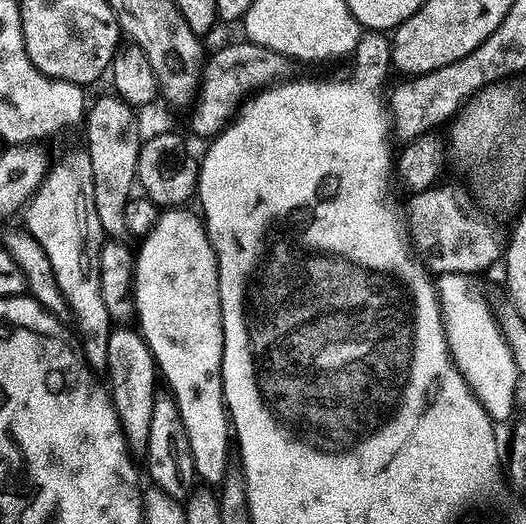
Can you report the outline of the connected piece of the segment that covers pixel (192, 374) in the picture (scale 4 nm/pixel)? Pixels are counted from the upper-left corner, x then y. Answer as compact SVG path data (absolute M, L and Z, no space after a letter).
M171 206L160 215L150 232L142 237L135 258L133 312L139 316L138 331L155 356L157 372L167 379L166 387L174 397L184 423L195 476L207 486L222 485L229 476L227 459L233 456L233 429L223 403L223 311L219 301L219 261L207 237L206 227L187 206Z

